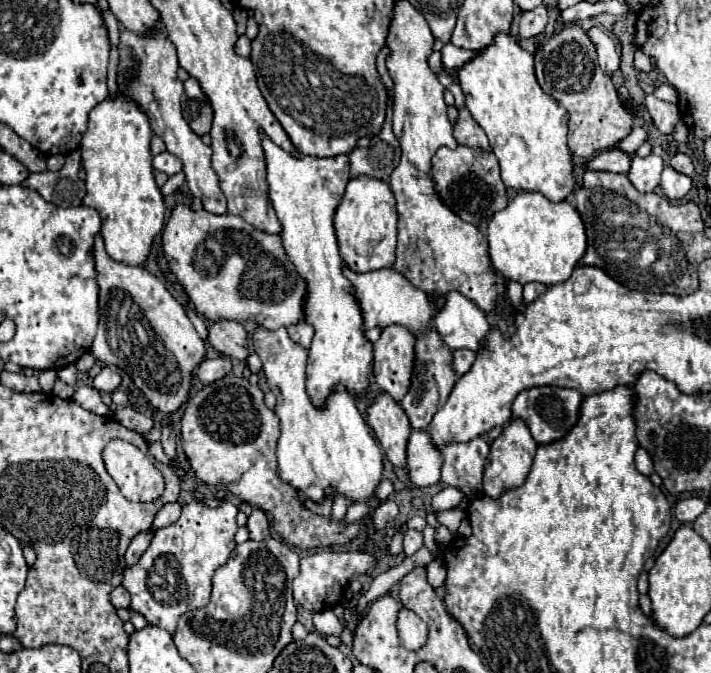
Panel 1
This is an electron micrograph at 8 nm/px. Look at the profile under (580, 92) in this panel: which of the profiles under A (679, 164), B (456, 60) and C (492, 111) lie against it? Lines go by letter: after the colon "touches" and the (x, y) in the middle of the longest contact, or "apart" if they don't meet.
A: apart
B: apart
C: touches (554, 101)

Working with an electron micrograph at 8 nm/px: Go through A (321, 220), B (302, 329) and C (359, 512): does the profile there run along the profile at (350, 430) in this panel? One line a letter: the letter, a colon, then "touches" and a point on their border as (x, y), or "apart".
A: touches (328, 395)
B: touches (293, 340)
C: touches (370, 509)

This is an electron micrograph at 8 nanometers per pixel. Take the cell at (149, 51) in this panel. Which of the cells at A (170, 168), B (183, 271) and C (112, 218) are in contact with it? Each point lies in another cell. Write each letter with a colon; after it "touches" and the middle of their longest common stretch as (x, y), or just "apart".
A: touches (177, 157)
B: touches (214, 213)
C: touches (141, 109)

